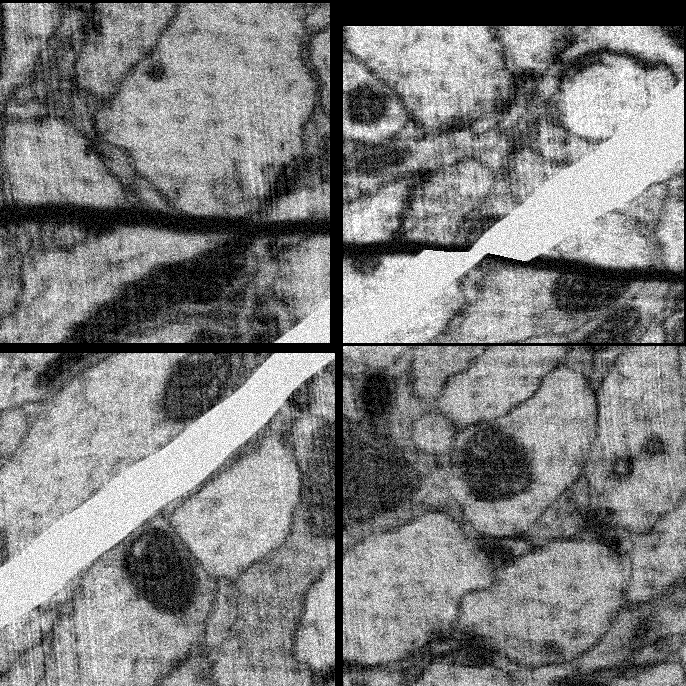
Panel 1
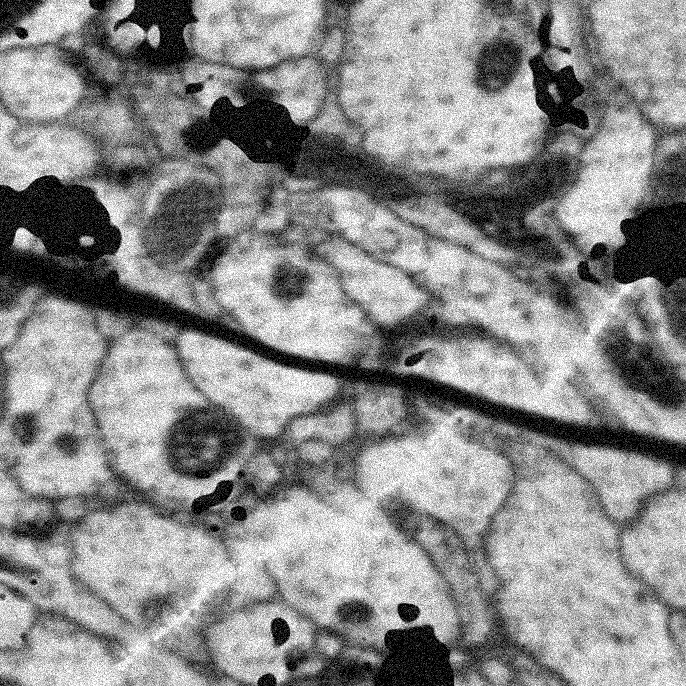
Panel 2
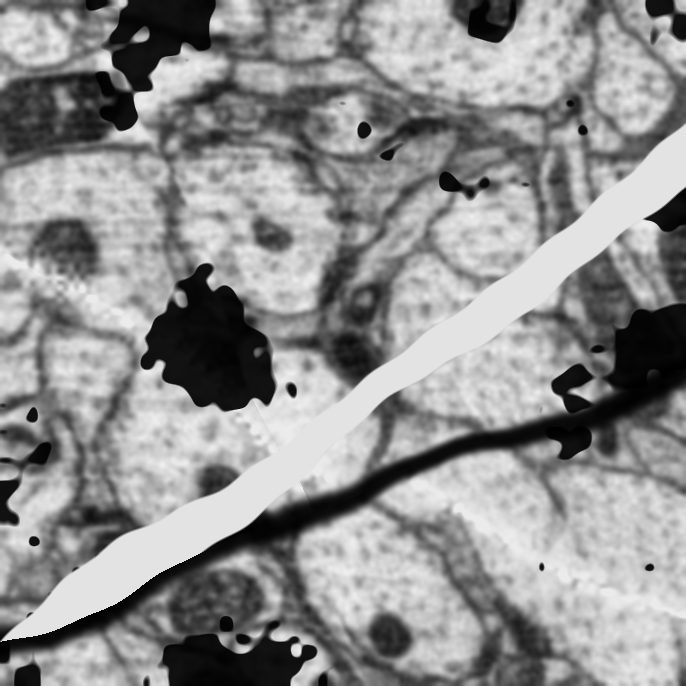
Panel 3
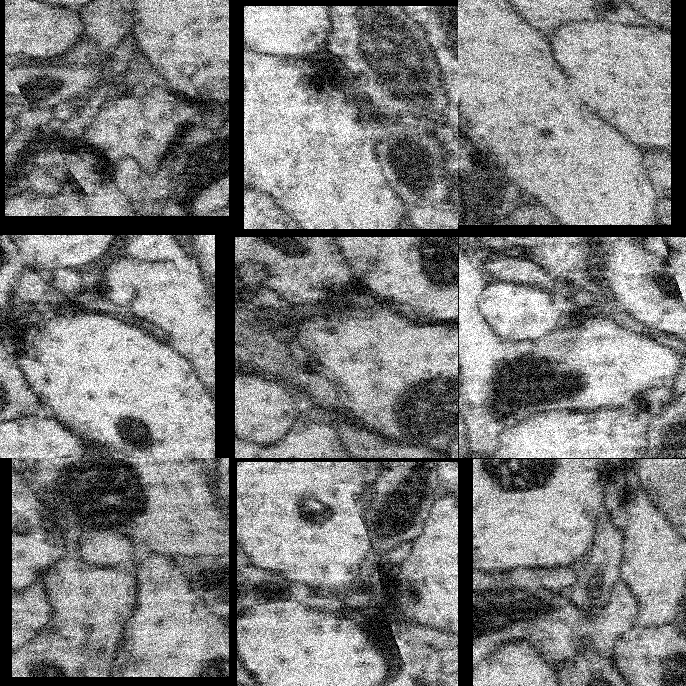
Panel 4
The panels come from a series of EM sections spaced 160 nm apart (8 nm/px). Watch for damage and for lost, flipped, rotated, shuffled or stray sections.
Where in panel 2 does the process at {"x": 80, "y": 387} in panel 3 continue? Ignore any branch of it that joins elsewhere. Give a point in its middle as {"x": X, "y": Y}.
{"x": 47, "y": 377}

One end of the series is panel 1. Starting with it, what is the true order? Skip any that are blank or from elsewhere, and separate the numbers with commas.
1, 2, 4, 3

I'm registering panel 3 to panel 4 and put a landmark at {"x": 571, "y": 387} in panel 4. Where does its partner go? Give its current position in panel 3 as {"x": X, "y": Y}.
{"x": 87, "y": 125}

